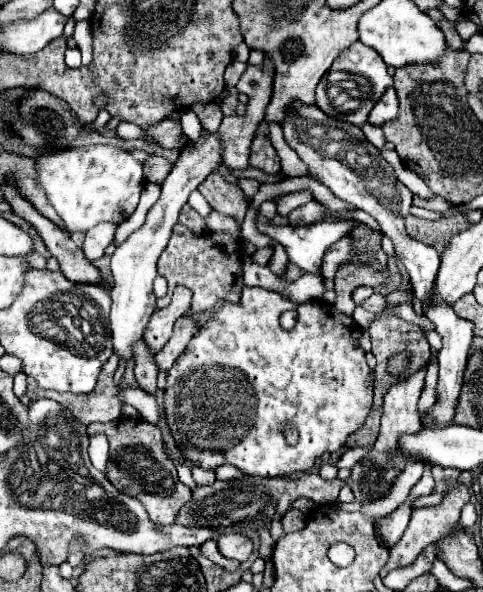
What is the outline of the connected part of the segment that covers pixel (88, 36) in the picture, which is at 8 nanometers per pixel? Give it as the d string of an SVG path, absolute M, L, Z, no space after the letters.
M88 20L76 22L74 40L76 40L76 44L78 44L80 52L82 52L82 66L90 68L92 66L92 32L90 32Z

